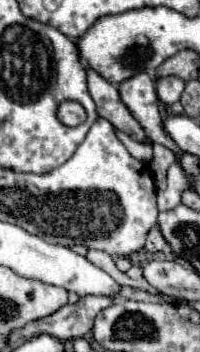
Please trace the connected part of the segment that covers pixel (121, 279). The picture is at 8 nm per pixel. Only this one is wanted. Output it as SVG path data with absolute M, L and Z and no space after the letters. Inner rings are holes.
M89 250L87 252L87 260L93 262L95 266L99 266L101 270L105 270L111 278L115 278L119 284L123 286L133 286L133 288L141 288L141 290L147 290L147 292L157 292L155 288L151 288L145 280L131 280L127 278L123 272L119 272L119 268L115 266L113 258L107 254L107 252L101 252L101 250Z

